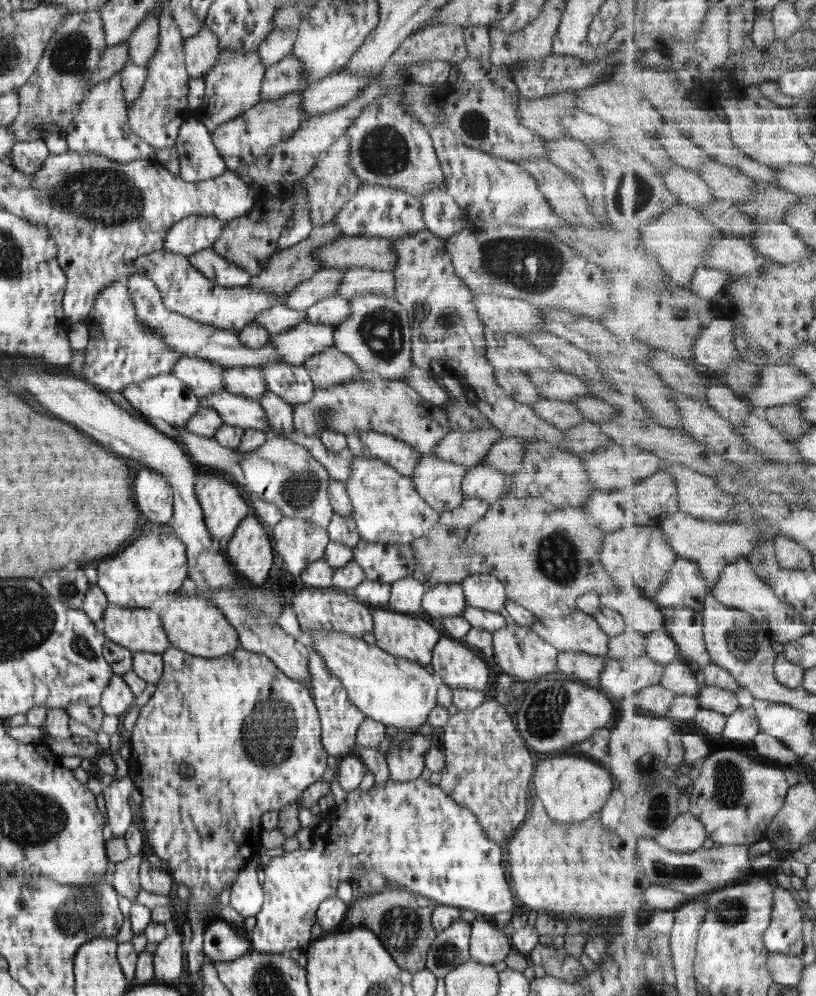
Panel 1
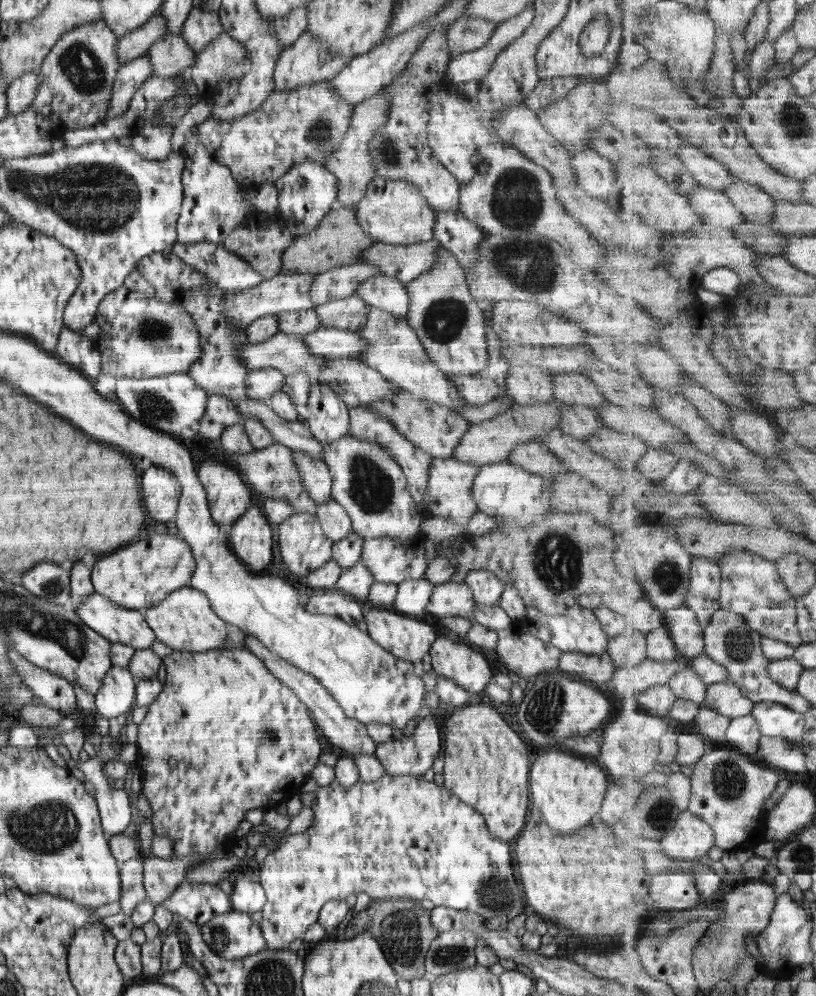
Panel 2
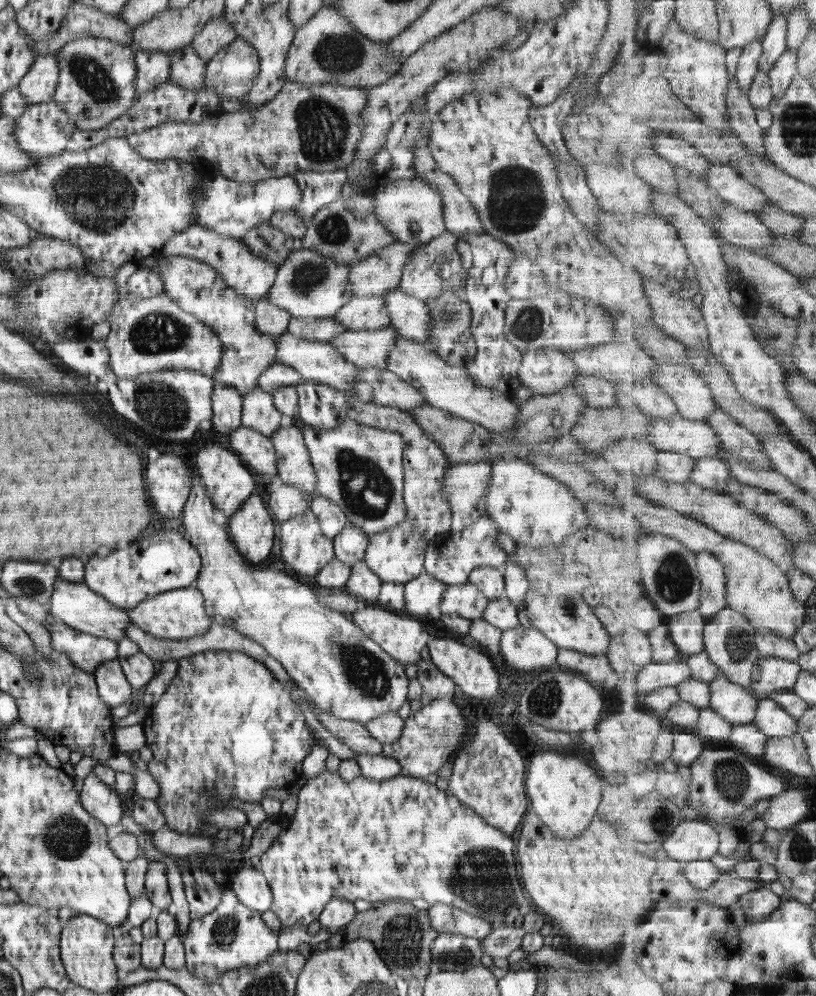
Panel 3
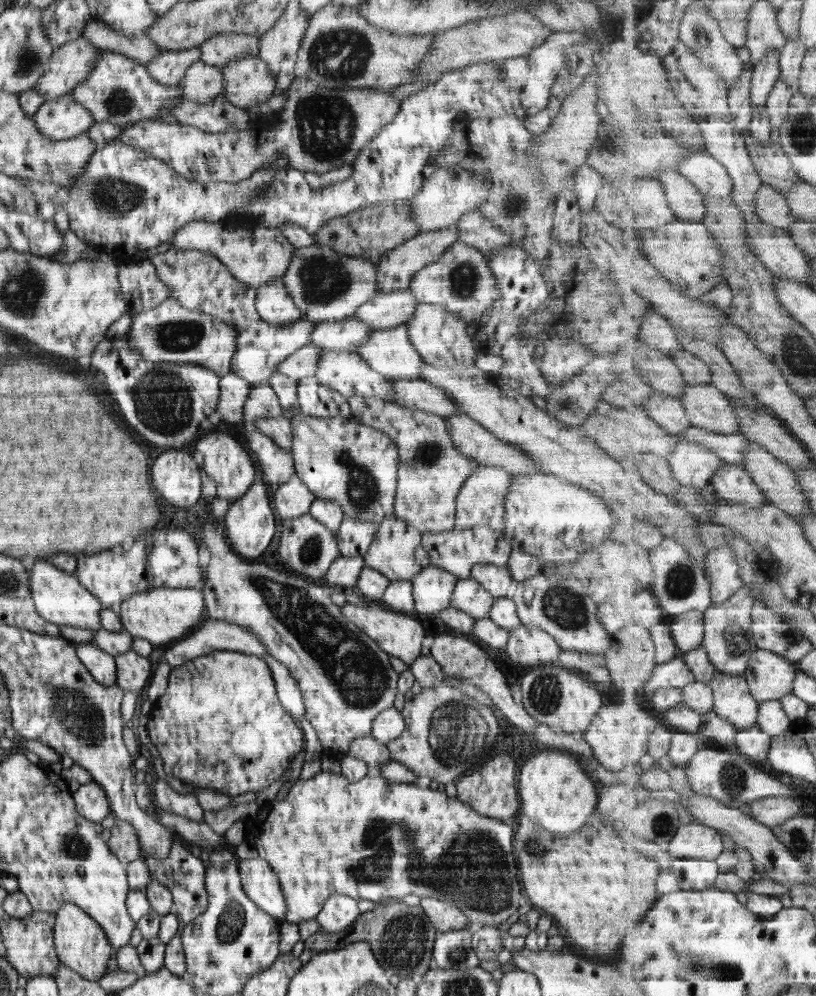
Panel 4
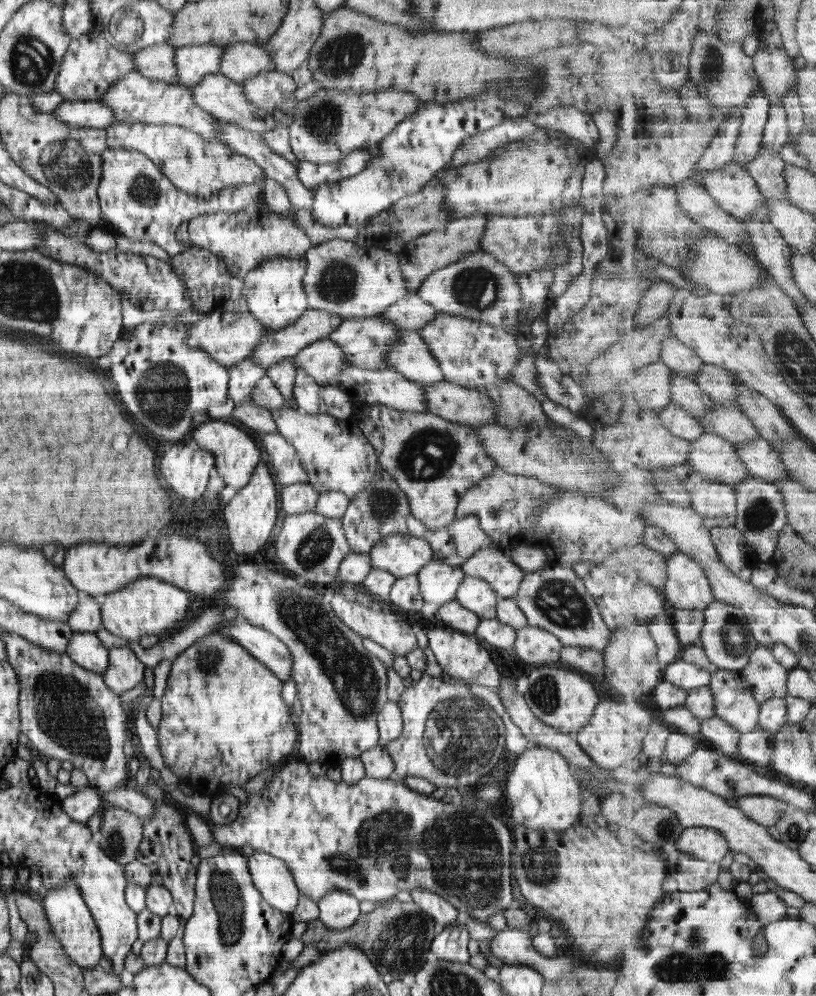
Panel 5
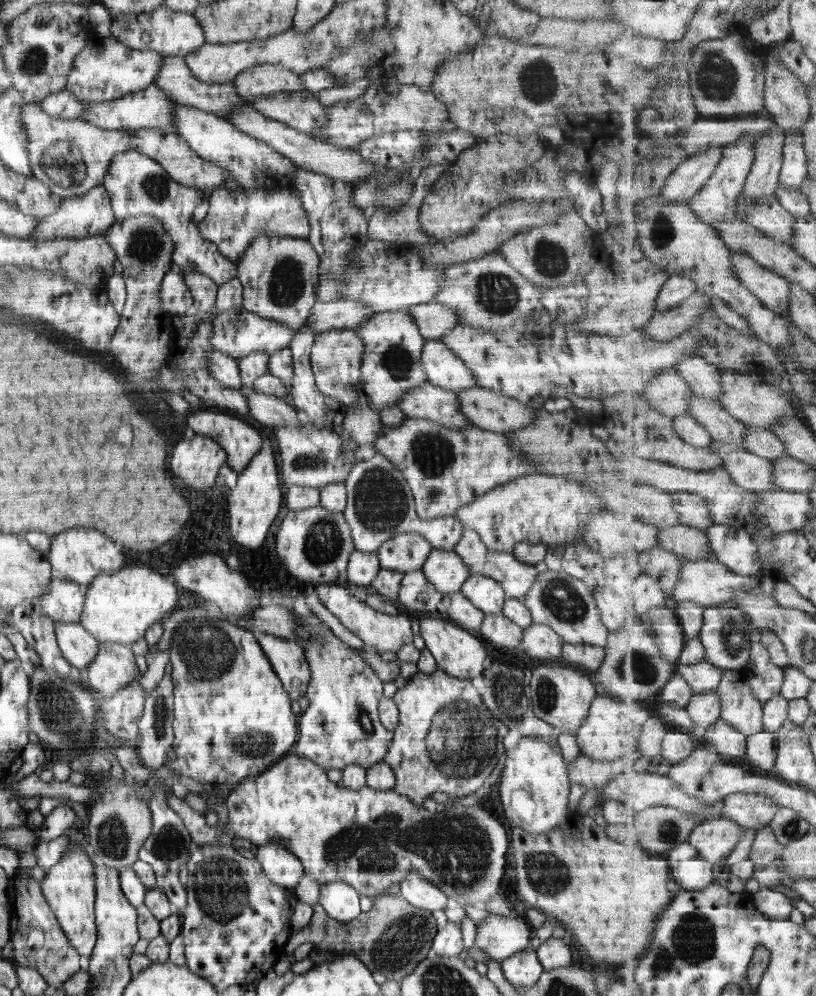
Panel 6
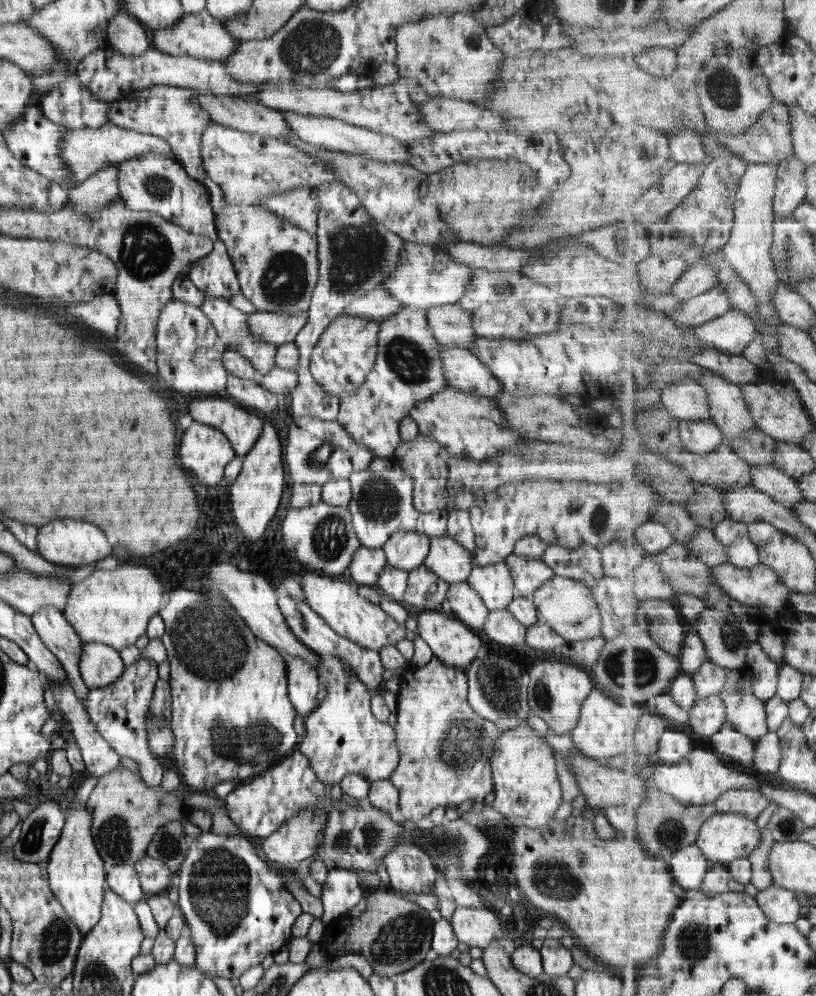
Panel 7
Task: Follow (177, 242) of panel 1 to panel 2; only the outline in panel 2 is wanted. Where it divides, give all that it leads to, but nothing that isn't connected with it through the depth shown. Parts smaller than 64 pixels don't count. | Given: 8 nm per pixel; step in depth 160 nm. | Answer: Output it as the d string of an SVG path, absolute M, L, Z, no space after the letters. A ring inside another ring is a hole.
M194 126L189 132L184 148L180 151L185 158L185 164L181 179L183 201L177 220L177 242L220 244L238 224L243 222L247 213L255 209L255 205L249 205L245 201L241 184L234 181L231 171L216 162L199 140L197 127Z

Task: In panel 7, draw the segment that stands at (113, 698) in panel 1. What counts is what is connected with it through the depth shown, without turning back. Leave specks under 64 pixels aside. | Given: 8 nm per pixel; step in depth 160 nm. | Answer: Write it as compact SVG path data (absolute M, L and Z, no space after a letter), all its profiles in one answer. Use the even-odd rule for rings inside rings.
M46 605L34 611L30 617L35 631L48 650L62 664L77 699L82 702L83 698L89 694L89 688L84 684L80 669L78 669L84 642L56 607Z

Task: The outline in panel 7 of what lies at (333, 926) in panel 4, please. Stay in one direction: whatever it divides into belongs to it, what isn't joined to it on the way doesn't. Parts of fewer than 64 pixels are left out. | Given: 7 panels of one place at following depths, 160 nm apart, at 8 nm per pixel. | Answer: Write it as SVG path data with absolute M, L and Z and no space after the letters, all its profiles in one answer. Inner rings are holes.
M329 869L326 882L323 882L321 920L331 923L347 915L348 910L354 908L364 896L360 884L361 881L356 872L350 869Z

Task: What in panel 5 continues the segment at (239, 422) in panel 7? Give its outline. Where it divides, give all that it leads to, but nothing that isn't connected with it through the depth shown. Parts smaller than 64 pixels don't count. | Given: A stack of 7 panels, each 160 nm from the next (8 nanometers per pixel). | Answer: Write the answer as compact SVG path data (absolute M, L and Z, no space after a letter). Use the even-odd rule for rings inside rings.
M214 415L202 418L195 424L191 432L194 438L193 445L214 454L215 468L226 485L233 487L236 491L246 486L256 465L261 460L260 447L256 445L252 437L250 438L248 432L242 431L236 425L221 420Z

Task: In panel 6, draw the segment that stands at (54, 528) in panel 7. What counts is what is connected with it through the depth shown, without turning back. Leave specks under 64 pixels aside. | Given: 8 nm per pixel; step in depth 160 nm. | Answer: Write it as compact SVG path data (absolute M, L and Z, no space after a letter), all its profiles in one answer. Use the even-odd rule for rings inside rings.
M72 528L66 532L60 532L52 536L52 546L46 555L46 560L52 566L52 577L76 582L83 588L90 586L94 578L98 578L100 573L112 574L126 566L122 552L116 548L116 544L104 536L98 530L92 528Z

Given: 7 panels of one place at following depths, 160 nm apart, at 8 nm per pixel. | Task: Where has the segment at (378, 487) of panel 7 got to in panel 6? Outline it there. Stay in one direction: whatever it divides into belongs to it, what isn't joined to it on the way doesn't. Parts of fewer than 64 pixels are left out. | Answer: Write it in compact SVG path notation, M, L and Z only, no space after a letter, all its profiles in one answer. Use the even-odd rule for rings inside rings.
M376 452L372 460L358 462L358 466L354 465L350 469L343 483L347 488L347 505L343 516L350 526L355 551L376 553L384 542L396 537L396 534L415 533L426 538L436 550L452 552L462 538L464 526L456 516L418 519L407 480L383 454Z

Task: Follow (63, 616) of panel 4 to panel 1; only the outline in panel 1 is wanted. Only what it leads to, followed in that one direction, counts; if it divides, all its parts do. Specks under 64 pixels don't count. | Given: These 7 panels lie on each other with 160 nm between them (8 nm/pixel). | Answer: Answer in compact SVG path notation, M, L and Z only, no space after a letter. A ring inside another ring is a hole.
M110 603L103 610L100 629L107 639L134 654L164 654L171 646L161 627L161 617L151 609L121 607Z

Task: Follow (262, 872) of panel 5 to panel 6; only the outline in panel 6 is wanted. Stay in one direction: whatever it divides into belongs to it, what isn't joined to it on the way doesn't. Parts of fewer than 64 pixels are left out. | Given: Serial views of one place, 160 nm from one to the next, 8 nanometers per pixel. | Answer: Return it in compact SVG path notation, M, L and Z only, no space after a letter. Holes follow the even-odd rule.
M269 842L254 848L254 853L265 875L275 885L281 886L285 893L294 892L305 872L299 858L287 851L284 843Z

